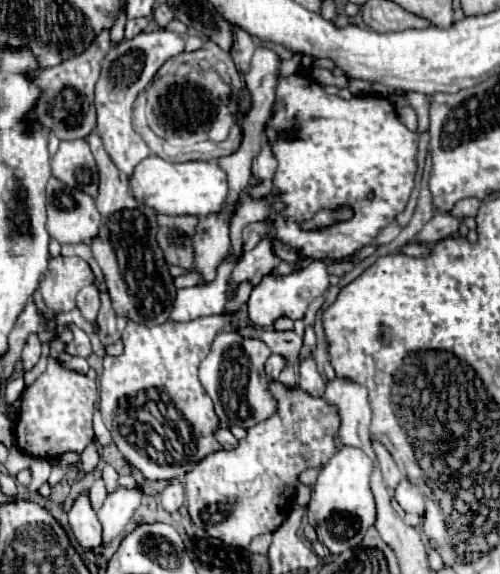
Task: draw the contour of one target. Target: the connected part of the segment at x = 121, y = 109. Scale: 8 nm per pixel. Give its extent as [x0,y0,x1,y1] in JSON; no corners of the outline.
[95,30,183,182]

